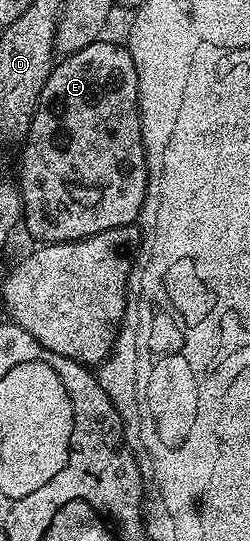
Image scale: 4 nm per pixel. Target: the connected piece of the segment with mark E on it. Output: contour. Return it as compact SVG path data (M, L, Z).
M99 39L80 51L63 56L55 64L50 73L48 83L44 83L42 94L38 100L38 110L30 124L30 130L25 135L22 149L22 181L20 177L20 192L22 195L22 216L24 229L38 240L38 243L55 245L65 241L79 241L85 237L96 235L100 231L108 231L112 227L124 227L135 224L139 220L144 195L146 194L146 152L142 142L142 124L138 114L138 80L136 79L136 63L132 63L132 55L125 44L117 45L114 41Z

